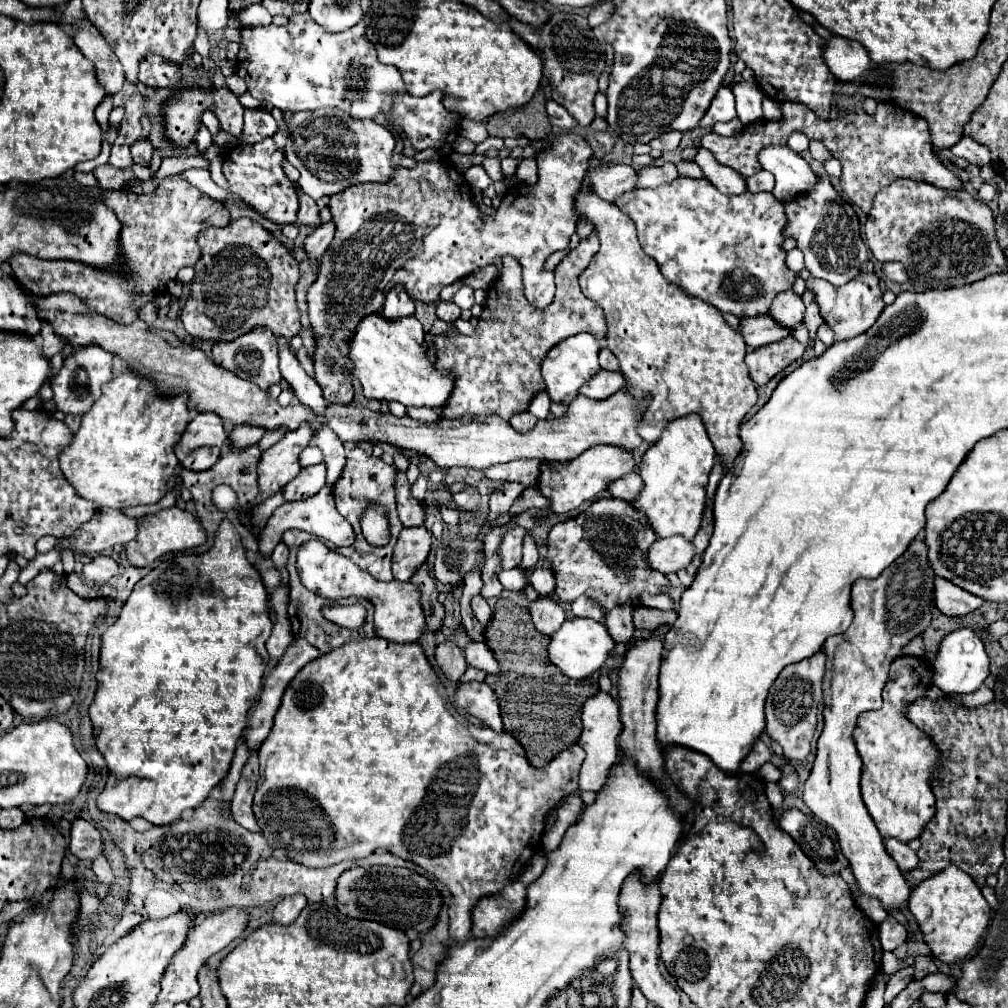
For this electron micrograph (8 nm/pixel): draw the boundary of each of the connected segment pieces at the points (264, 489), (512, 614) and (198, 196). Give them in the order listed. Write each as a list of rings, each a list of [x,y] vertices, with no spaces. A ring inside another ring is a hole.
[[[301,424],[297,432],[287,432],[281,442],[277,442],[267,452],[263,452],[257,470],[261,496],[253,502],[253,506],[263,502],[267,496],[275,494],[281,486],[285,486],[301,472],[299,454],[303,448],[309,446],[311,438],[313,438],[313,430],[309,428],[309,424]]]
[[[497,600],[493,618],[485,630],[485,642],[495,652],[501,670],[501,678],[487,676],[485,682],[499,696],[505,730],[521,740],[531,766],[547,766],[561,750],[577,744],[583,700],[595,694],[599,684],[597,680],[571,680],[559,670],[549,670],[549,638],[533,628],[527,608],[509,600]]]
[[[167,176],[153,194],[129,194],[121,190],[105,190],[101,200],[121,220],[119,248],[123,266],[119,270],[99,270],[73,260],[41,260],[29,254],[17,254],[9,258],[11,270],[17,280],[35,296],[51,296],[53,292],[73,292],[83,304],[97,310],[101,316],[129,324],[137,320],[139,308],[151,302],[157,294],[167,290],[167,284],[177,278],[177,272],[185,266],[195,266],[199,260],[197,234],[207,226],[225,226],[231,222],[229,210],[223,202],[217,202],[179,176]],[[133,206],[141,206],[135,212]]]

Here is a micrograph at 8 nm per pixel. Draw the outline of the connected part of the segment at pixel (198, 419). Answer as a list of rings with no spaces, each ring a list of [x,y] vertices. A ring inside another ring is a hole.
[[[201,412],[189,422],[187,432],[181,436],[175,448],[175,454],[189,470],[209,470],[221,458],[225,442],[227,432],[223,428],[223,420],[213,416],[213,412]]]

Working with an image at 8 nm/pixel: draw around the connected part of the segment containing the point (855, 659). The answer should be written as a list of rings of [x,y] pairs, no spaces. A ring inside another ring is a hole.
[[[891,568],[873,580],[859,578],[851,590],[851,606],[855,612],[851,626],[843,634],[827,638],[823,646],[827,654],[827,672],[823,678],[825,728],[817,740],[817,758],[803,788],[803,802],[819,820],[827,822],[837,832],[859,890],[865,896],[879,900],[885,912],[891,914],[907,908],[911,886],[905,882],[895,860],[885,852],[883,838],[861,800],[859,776],[863,762],[853,732],[863,712],[879,710],[883,706],[881,692],[889,678],[889,666],[913,638],[925,632],[931,624],[931,610],[915,610],[911,604],[903,606],[893,602]]]

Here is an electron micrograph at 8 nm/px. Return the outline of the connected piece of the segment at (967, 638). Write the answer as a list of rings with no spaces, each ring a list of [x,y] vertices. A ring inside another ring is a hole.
[[[961,628],[943,638],[939,652],[937,652],[937,660],[933,664],[933,670],[935,670],[933,684],[939,686],[945,694],[951,694],[951,692],[971,694],[971,692],[979,690],[989,676],[989,656],[987,656],[985,646],[979,640],[979,636],[969,628]]]

